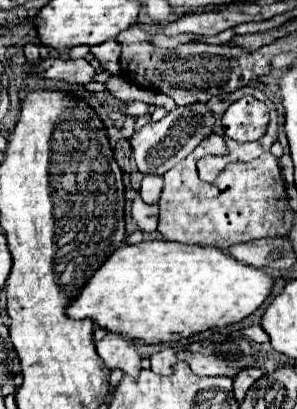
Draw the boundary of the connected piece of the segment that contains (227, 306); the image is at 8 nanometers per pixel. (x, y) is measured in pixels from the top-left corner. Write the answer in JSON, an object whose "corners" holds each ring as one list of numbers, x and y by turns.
{"corners":[[154,239,116,249,106,259,102,269,98,269,98,273,86,281,78,297,66,307,66,313,72,319,92,319,102,329,118,333,138,345,160,345,170,343,170,333,186,339,214,327,226,327,242,321,266,301,272,285,274,281,264,271,234,261,222,249]]}

